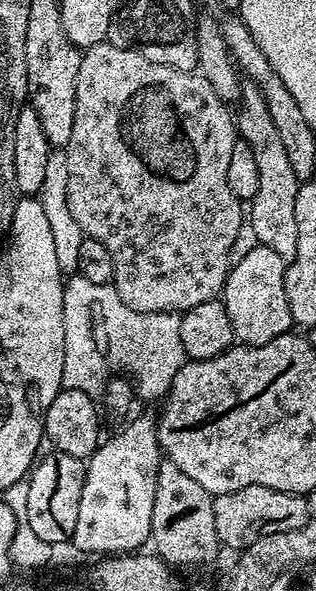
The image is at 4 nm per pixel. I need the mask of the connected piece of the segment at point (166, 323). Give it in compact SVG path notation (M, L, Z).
M79 273L65 282L62 297L64 360L62 384L89 393L103 392L116 376L127 377L137 396L163 400L186 361L180 315L171 311L142 313L130 309L115 286L86 281Z

